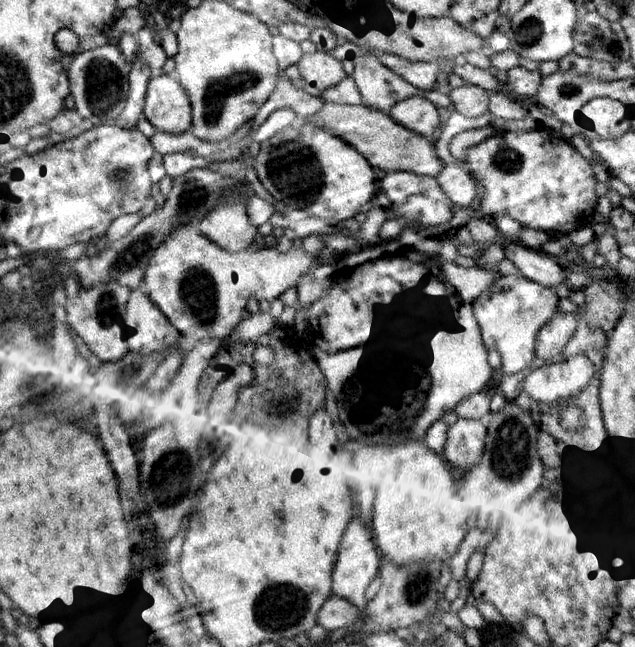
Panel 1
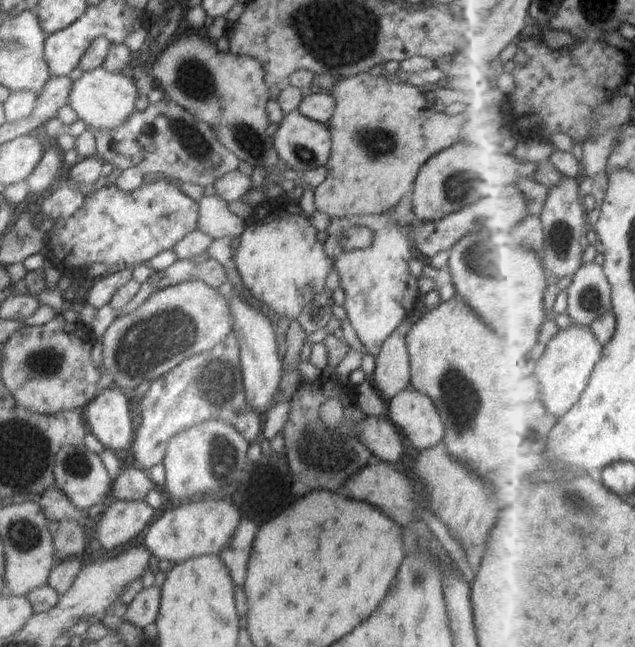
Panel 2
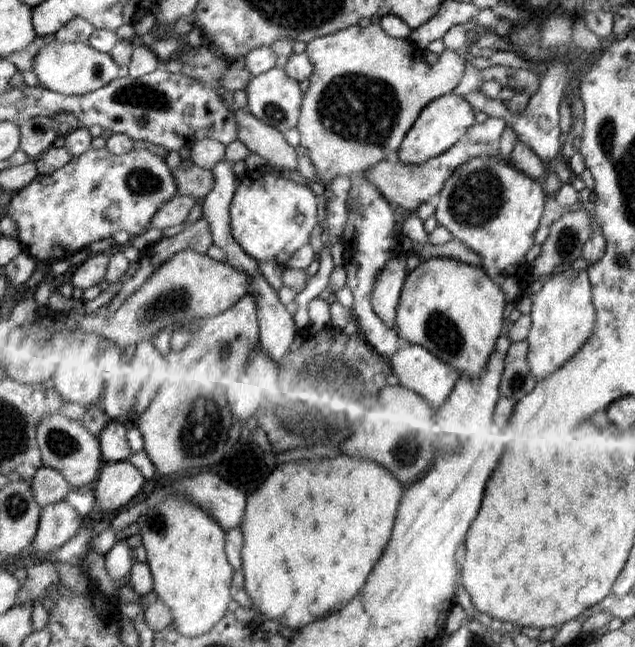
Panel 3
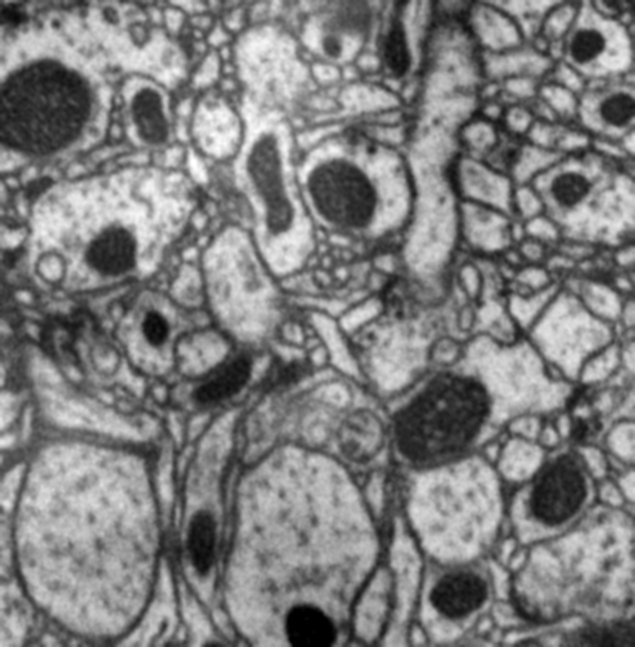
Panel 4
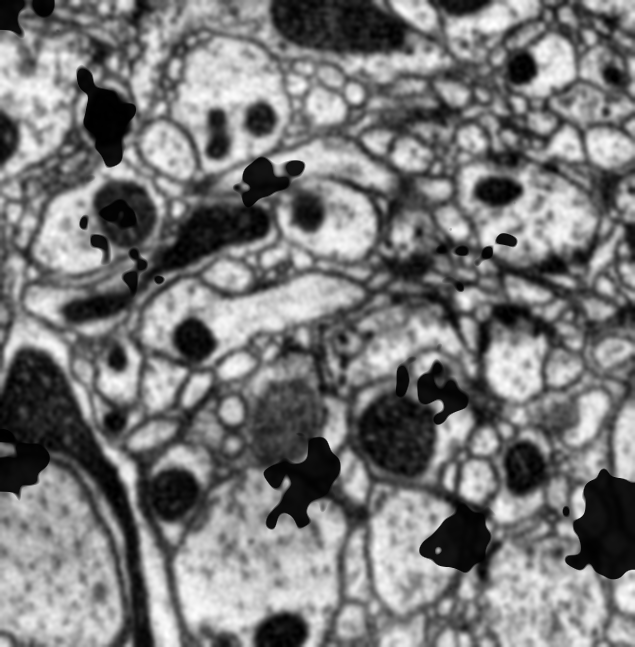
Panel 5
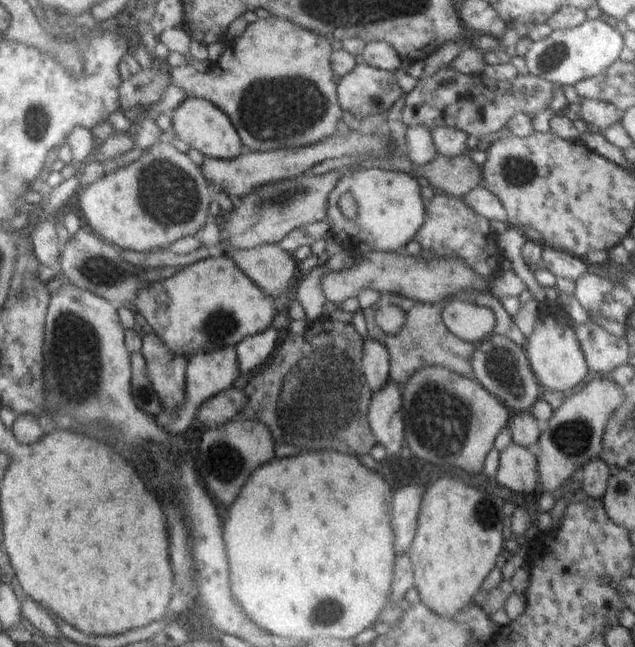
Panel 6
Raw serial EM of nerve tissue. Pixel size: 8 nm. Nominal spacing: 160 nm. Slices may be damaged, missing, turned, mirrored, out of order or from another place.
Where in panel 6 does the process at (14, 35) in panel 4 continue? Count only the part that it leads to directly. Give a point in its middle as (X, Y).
(14, 104)

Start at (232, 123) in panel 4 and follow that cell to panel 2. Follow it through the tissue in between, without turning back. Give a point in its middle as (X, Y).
(453, 178)

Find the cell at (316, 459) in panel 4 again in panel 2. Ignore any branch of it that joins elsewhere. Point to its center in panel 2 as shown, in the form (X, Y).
(317, 570)

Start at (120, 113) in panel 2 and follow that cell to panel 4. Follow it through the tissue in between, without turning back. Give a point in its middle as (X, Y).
(596, 46)

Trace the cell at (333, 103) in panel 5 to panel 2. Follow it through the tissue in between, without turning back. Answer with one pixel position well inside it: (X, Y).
(302, 145)

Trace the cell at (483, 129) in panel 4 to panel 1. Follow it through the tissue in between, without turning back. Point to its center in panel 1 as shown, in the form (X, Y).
(419, 116)

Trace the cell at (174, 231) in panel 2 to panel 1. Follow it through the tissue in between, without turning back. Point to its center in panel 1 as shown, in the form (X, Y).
(538, 178)

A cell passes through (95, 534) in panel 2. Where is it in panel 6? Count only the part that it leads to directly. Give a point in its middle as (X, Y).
(518, 469)

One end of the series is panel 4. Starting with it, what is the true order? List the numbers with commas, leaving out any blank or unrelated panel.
4, 1, 5, 6, 3, 2

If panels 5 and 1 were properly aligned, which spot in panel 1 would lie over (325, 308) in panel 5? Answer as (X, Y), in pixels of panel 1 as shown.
(315, 277)

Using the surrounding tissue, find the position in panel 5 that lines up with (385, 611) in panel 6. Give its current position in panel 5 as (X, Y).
(346, 634)

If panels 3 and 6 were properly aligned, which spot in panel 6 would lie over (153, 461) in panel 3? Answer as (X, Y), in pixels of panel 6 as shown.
(484, 456)

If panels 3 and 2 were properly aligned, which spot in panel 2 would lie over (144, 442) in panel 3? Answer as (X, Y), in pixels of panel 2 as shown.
(160, 472)

